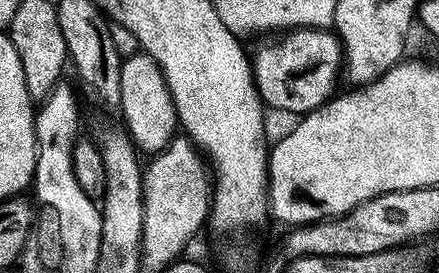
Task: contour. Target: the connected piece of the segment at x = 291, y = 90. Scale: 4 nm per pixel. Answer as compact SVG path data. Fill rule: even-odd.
M297 27L277 34L269 43L264 43L250 59L252 78L260 98L269 108L289 111L295 117L303 117L310 111L317 111L323 103L337 94L336 82L342 79L342 44L335 30L323 27Z

